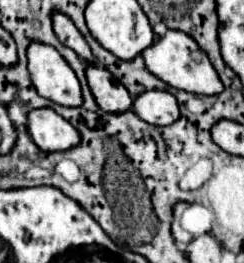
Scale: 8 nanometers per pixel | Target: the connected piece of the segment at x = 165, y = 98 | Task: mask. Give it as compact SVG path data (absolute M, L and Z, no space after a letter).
M163 90L143 92L135 98L133 110L139 118L155 126L169 126L179 120L179 104L175 96Z

